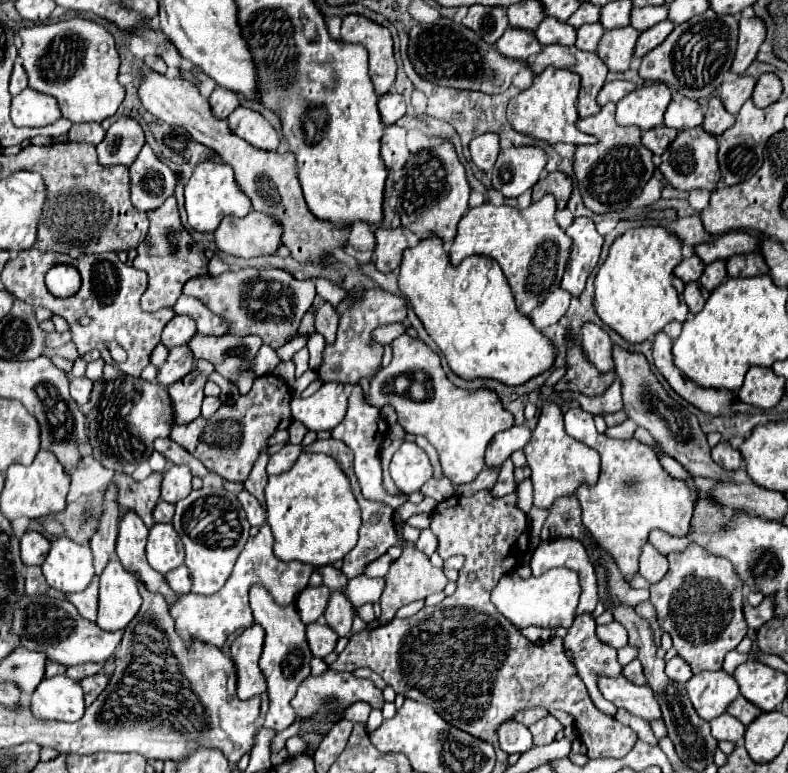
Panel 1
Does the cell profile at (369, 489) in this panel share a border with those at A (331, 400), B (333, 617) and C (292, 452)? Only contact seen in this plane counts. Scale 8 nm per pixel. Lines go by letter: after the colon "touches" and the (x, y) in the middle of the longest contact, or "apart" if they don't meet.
A: touches (345, 413)
B: apart
C: apart

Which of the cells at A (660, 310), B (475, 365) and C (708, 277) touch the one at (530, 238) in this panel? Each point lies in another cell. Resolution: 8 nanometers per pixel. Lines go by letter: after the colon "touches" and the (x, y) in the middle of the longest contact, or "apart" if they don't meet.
A: apart
B: touches (501, 271)
C: apart

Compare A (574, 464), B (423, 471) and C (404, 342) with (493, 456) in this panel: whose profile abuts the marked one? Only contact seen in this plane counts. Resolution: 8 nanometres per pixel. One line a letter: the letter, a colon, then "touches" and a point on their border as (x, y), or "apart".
A: touches (528, 441)
B: apart
C: touches (491, 440)

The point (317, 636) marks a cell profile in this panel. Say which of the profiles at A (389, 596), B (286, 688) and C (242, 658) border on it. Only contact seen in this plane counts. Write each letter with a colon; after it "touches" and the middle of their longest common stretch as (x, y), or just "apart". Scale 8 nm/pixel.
A: apart
B: touches (307, 641)
C: apart

